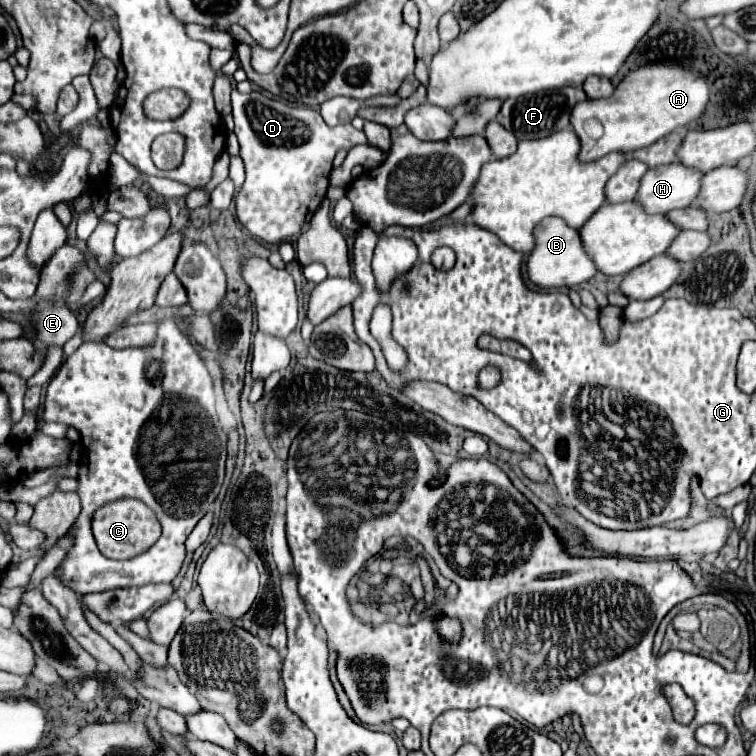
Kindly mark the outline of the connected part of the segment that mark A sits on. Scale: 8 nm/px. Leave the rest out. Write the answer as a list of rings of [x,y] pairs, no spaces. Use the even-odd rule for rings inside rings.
[[[651,64],[637,68],[629,72],[615,86],[613,96],[575,104],[571,112],[571,126],[581,142],[579,160],[591,162],[609,152],[631,154],[639,148],[645,148],[657,142],[661,136],[667,136],[669,132],[687,126],[691,120],[701,116],[707,100],[709,100],[709,86],[699,76],[699,72],[665,64],[655,64],[655,66]],[[591,118],[603,126],[601,138],[591,138],[585,132],[585,122]]]

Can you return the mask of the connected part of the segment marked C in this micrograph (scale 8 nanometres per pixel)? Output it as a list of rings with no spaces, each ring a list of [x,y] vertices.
[[[119,500],[95,512],[93,534],[97,540],[97,548],[103,552],[103,556],[113,560],[129,560],[137,554],[143,554],[157,542],[157,538],[161,536],[161,524],[153,510],[139,500]]]

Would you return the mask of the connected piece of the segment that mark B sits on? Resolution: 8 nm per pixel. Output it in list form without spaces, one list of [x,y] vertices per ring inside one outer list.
[[[545,218],[541,220],[535,230],[535,246],[533,252],[527,258],[527,276],[529,280],[539,288],[571,288],[577,284],[587,282],[597,274],[593,268],[589,256],[585,256],[585,250],[581,248],[579,232],[575,228],[569,228],[561,218]]]

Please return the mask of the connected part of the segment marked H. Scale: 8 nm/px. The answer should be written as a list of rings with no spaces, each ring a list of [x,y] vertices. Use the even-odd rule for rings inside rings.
[[[667,164],[651,168],[639,180],[639,190],[633,198],[647,214],[665,214],[675,208],[687,208],[697,196],[701,172],[683,164]]]

